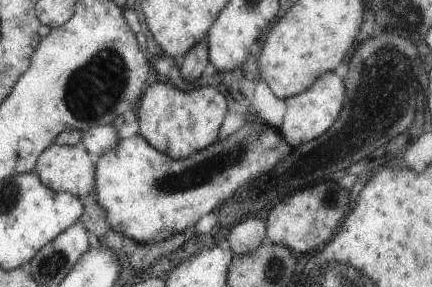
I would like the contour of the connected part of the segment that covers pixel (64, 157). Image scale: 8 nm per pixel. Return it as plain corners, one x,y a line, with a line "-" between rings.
80,143
71,146
50,144
35,161
33,171
36,172
40,183
55,192
68,192
81,199
94,187
94,164
98,159
97,155
88,153

